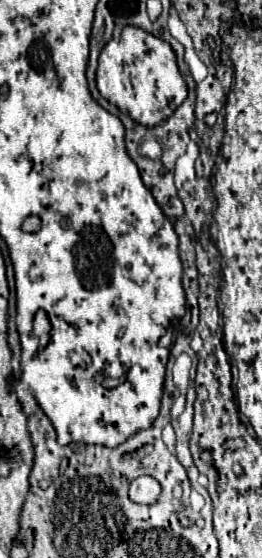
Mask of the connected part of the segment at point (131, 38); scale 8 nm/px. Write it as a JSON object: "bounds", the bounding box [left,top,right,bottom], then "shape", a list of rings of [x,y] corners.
{"bounds":[96,25,188,127],"shape":[[[126,25],[118,37],[104,45],[98,59],[96,81],[104,99],[126,111],[134,121],[148,127],[168,119],[188,95],[174,49],[164,39],[154,37],[152,33],[146,33],[134,25]]]}

